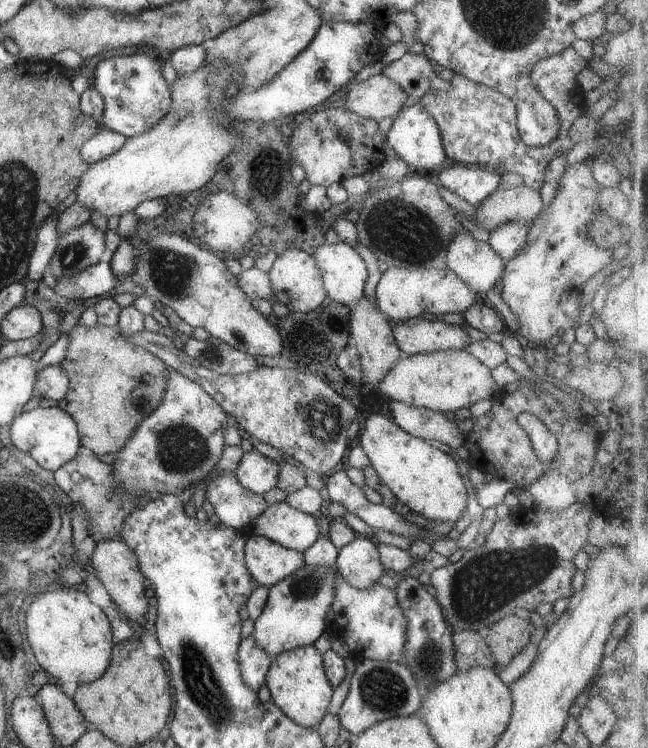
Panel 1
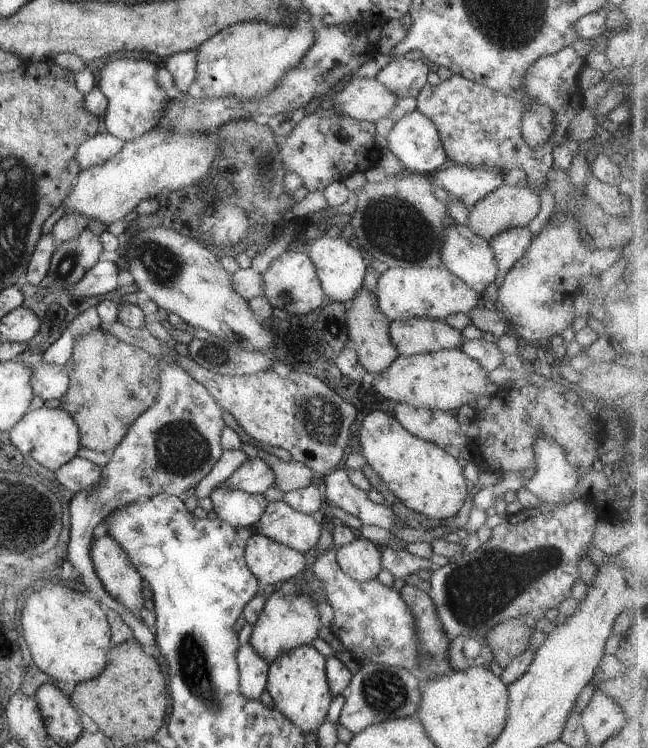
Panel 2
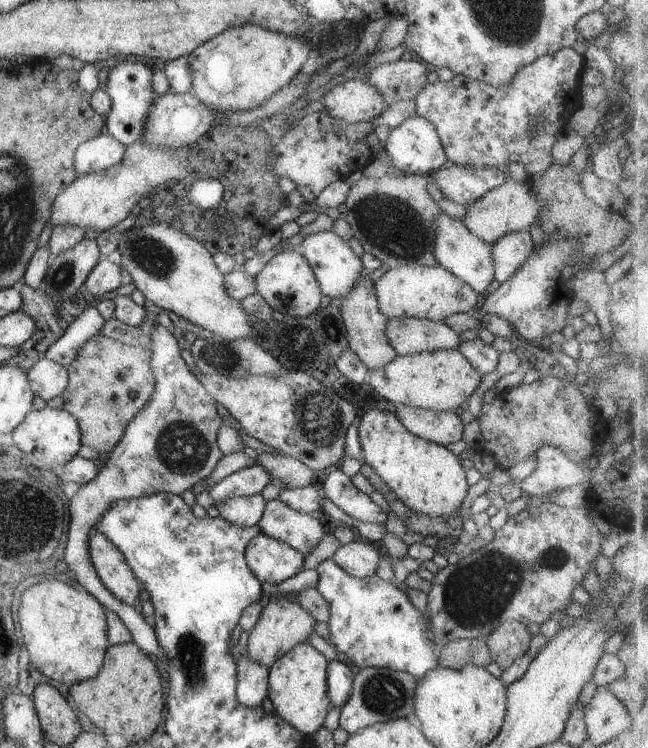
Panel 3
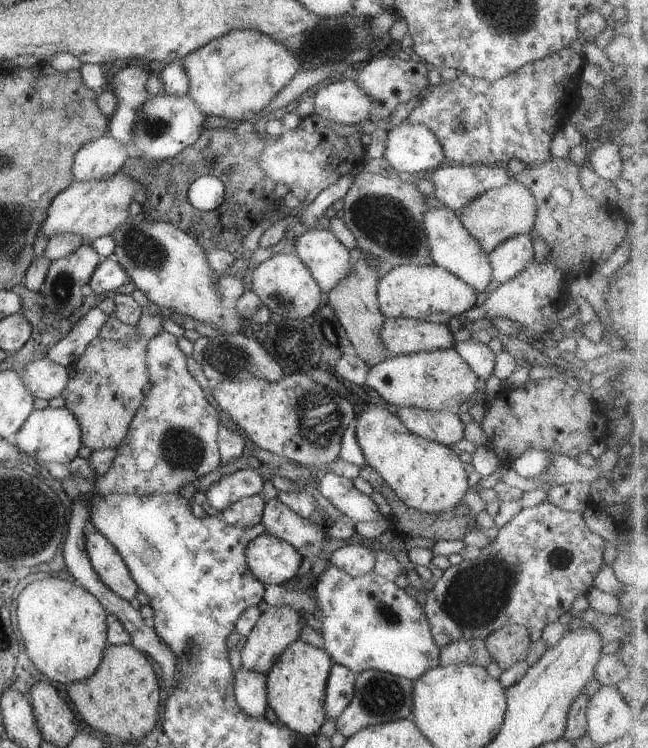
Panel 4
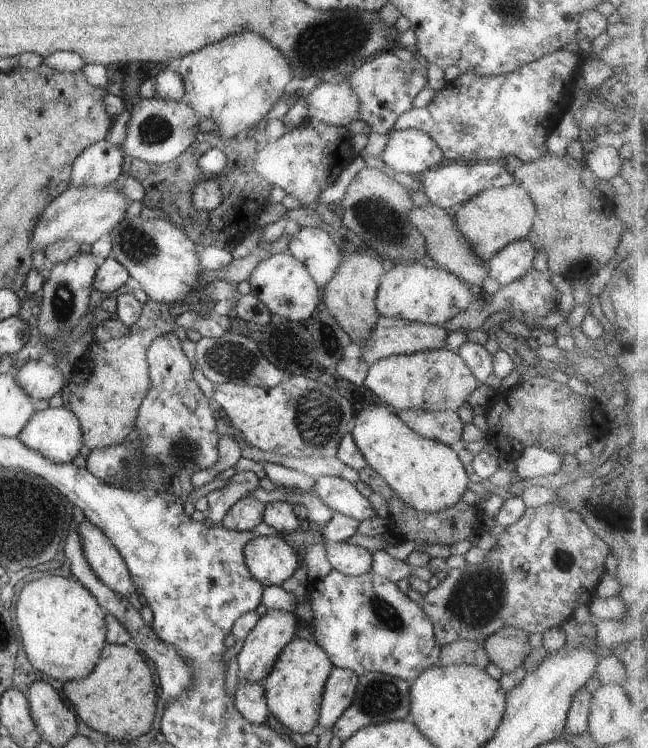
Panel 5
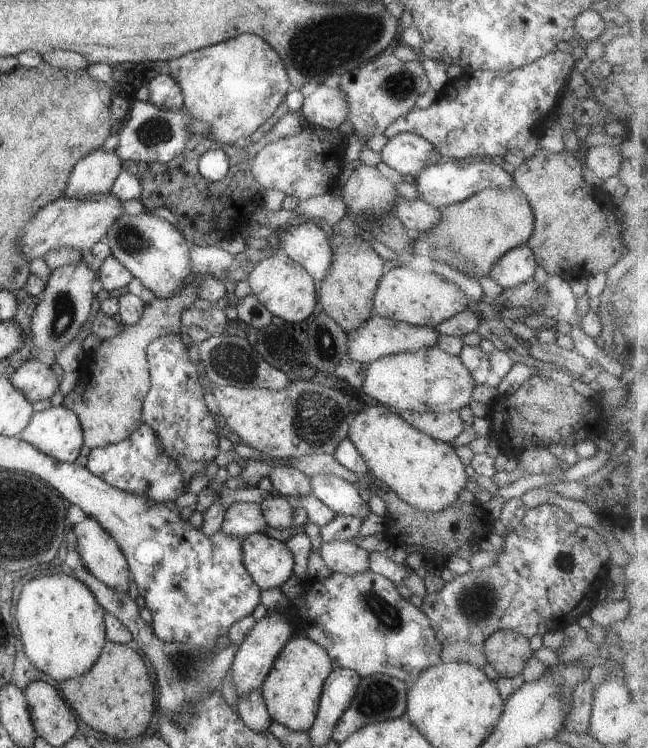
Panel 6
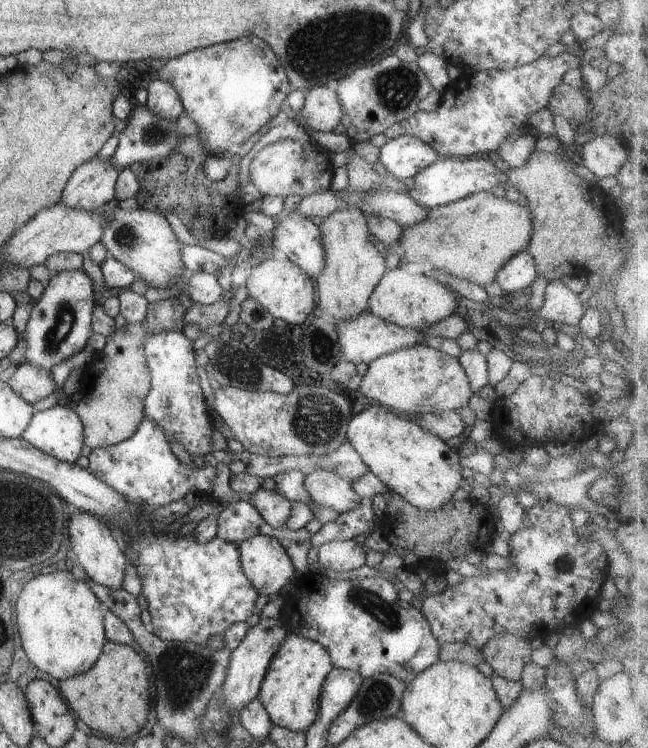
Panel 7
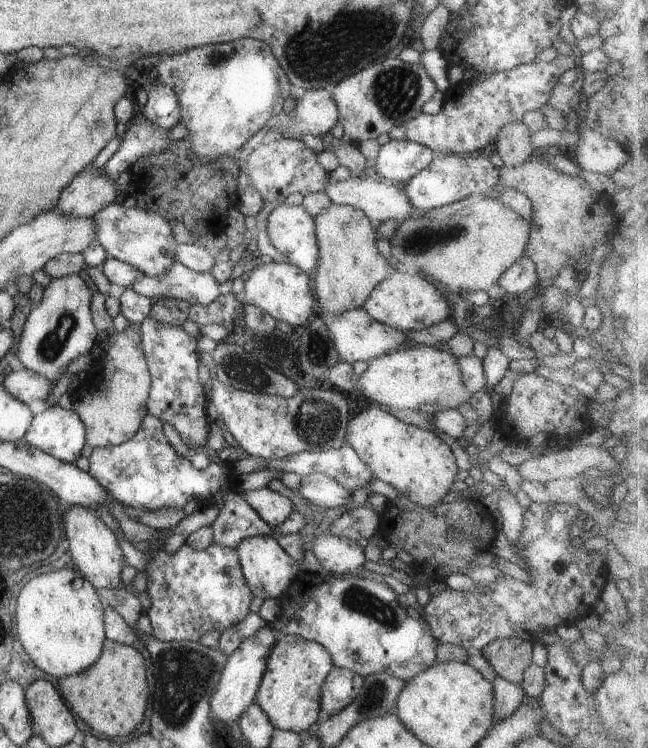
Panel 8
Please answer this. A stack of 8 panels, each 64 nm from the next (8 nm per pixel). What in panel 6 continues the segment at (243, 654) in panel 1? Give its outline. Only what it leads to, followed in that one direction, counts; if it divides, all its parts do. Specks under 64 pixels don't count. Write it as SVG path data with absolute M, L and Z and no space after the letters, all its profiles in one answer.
M261 688L238 698L239 717L255 731L268 730L272 722Z

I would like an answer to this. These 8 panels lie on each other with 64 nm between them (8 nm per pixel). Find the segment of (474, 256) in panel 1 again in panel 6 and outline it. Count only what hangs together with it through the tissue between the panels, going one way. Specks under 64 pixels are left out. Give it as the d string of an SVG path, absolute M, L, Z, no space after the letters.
M395 196L395 204L391 205L398 218L412 233L427 233L441 221L441 210L427 202L417 199L409 202L404 197Z

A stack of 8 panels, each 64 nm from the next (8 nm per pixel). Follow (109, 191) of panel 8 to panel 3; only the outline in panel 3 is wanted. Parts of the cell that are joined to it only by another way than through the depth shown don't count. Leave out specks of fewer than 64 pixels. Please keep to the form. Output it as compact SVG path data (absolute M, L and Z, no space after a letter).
M107 132L83 142L75 152L74 166L78 176L110 168L122 160L125 145Z

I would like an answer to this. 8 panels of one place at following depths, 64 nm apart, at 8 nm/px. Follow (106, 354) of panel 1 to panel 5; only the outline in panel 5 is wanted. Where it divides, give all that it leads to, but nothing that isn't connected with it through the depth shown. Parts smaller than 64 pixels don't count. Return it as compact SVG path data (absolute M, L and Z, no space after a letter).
M148 300L143 304L140 318L130 327L125 337L96 341L90 343L86 354L72 370L69 383L62 389L63 407L70 409L77 417L83 432L83 446L90 450L103 449L120 444L133 436L138 409L150 390L151 382L147 361L147 350L150 344L164 333L170 333L176 328L175 320L170 314L172 305Z

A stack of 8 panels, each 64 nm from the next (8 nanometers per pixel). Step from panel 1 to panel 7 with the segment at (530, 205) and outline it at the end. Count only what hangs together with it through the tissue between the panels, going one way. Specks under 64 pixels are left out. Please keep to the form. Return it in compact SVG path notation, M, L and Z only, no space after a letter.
M480 191L456 202L440 205L431 209L429 217L420 224L412 225L403 230L399 246L404 250L405 262L417 261L424 258L436 269L445 270L458 278L474 282L485 288L495 278L496 272L510 260L512 256L523 251L529 245L532 232L531 211L529 205L526 207L507 199L500 192L498 194Z

